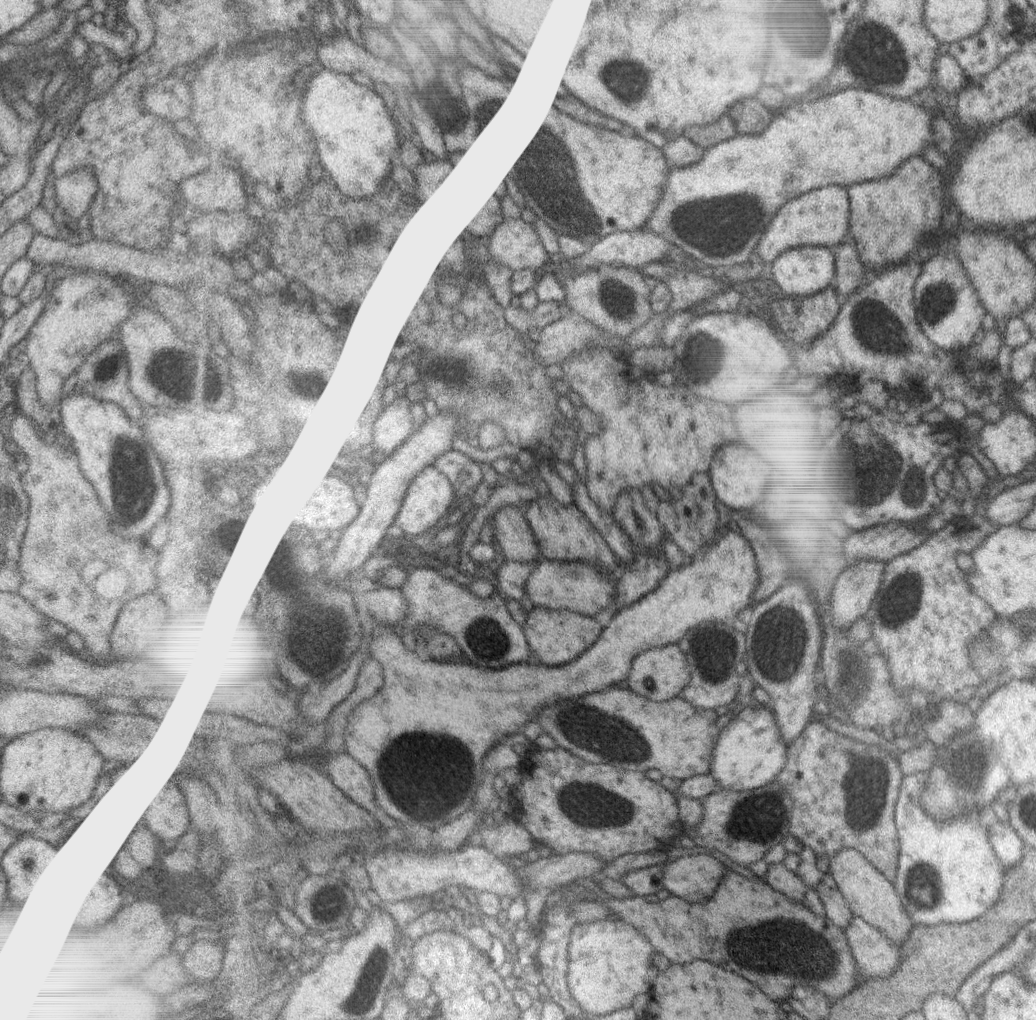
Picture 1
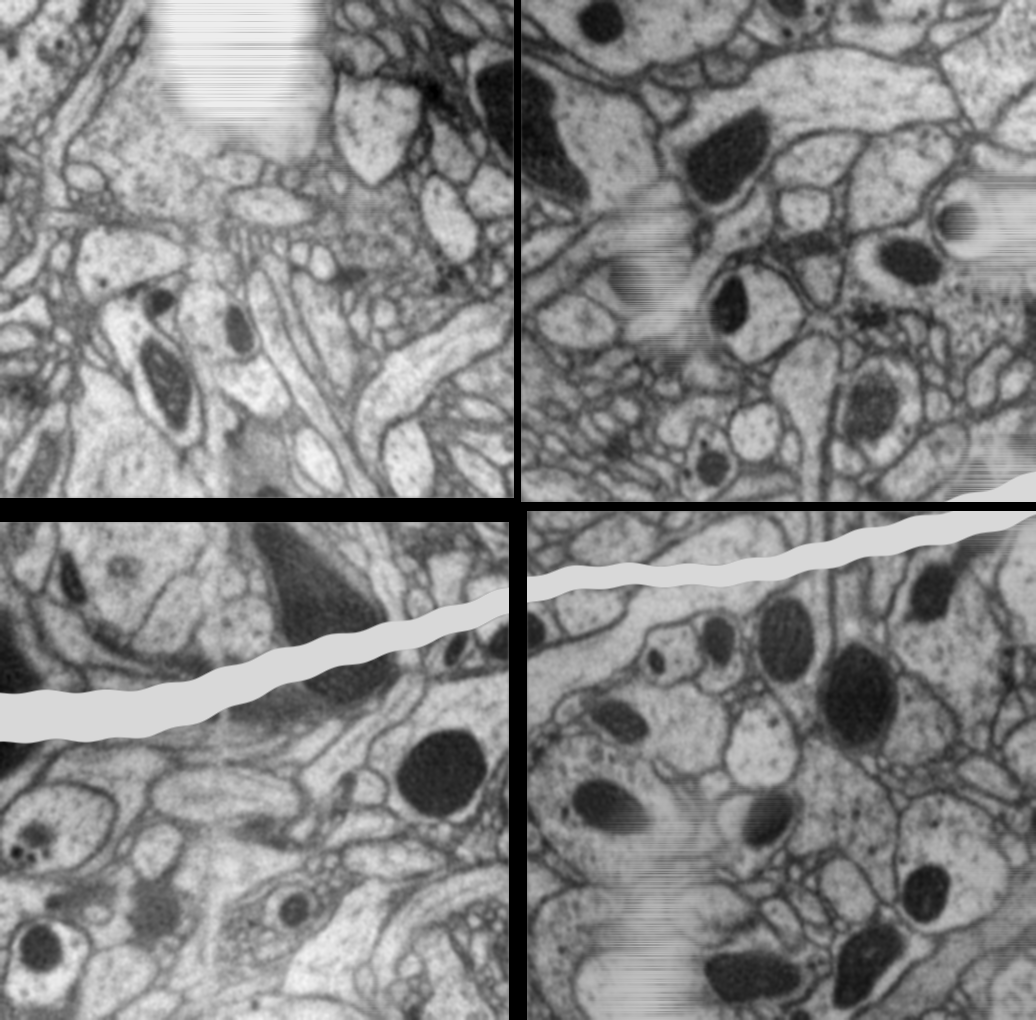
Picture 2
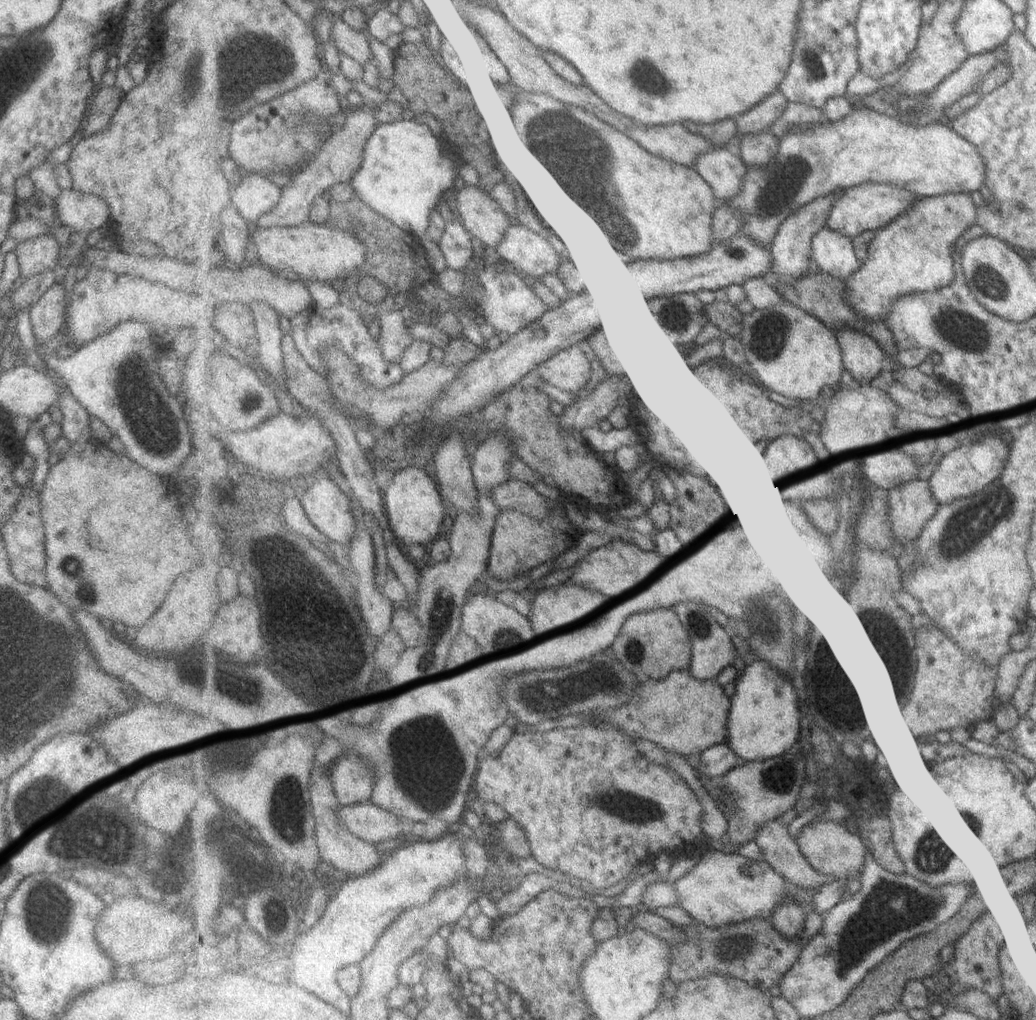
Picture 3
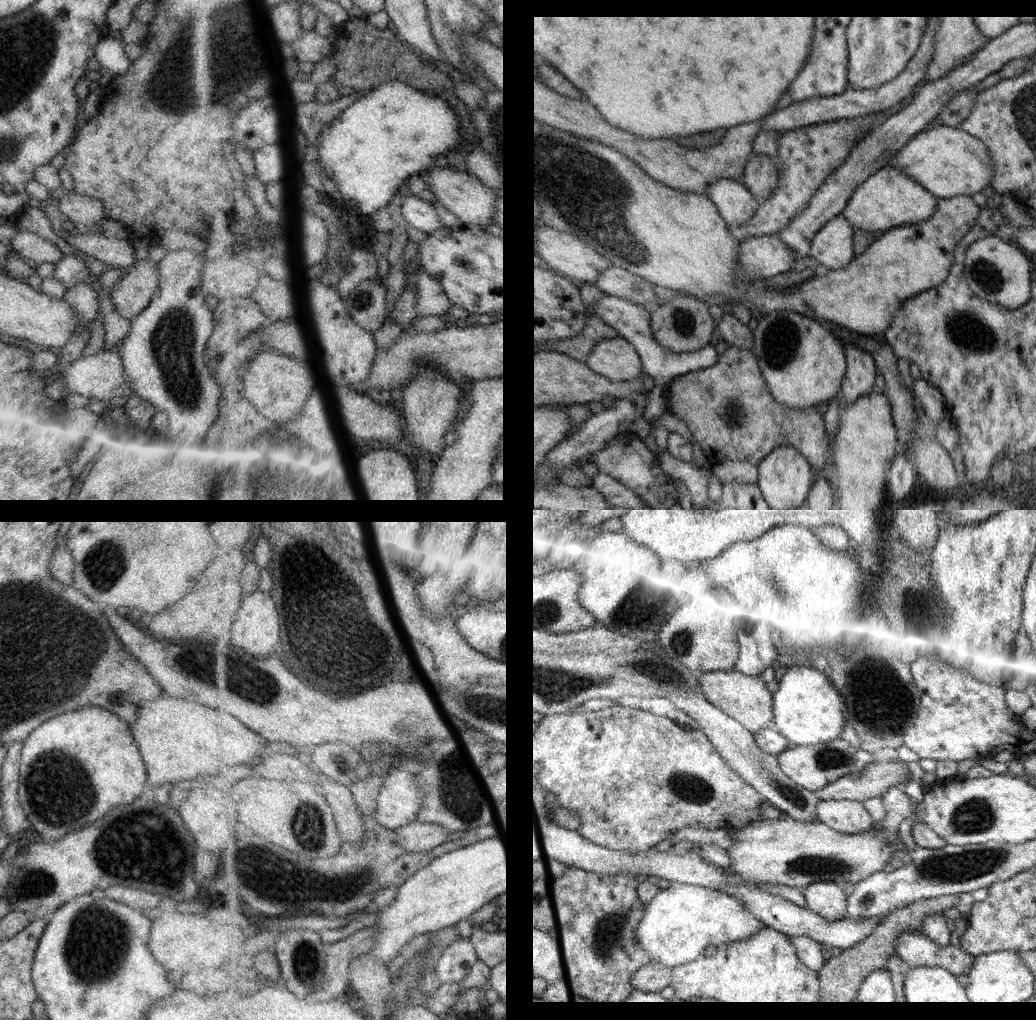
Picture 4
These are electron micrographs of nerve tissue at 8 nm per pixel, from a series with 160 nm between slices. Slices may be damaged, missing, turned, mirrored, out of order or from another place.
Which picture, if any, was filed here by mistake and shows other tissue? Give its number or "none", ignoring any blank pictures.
none

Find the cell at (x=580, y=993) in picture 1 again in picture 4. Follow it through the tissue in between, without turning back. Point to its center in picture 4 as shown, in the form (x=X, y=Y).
(x=682, y=921)

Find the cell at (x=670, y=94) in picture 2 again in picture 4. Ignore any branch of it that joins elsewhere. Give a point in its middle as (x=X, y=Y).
(x=735, y=201)

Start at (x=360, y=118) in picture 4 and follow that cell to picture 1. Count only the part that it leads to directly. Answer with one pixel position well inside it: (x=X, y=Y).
(x=352, y=126)

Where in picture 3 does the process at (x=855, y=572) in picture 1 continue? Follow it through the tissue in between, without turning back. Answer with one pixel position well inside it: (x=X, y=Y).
(x=913, y=506)

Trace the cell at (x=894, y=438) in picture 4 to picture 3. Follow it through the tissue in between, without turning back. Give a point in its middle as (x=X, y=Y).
(x=858, y=421)

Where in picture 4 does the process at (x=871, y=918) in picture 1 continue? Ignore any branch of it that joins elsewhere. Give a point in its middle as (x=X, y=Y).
(x=849, y=817)

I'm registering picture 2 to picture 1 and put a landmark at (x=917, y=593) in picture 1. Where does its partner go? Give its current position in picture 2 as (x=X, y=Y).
(x=925, y=615)

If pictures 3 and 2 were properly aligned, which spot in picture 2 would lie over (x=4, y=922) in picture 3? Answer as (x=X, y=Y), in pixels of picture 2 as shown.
(x=8, y=973)

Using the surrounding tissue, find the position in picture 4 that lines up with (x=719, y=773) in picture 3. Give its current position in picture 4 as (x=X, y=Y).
(x=754, y=753)

